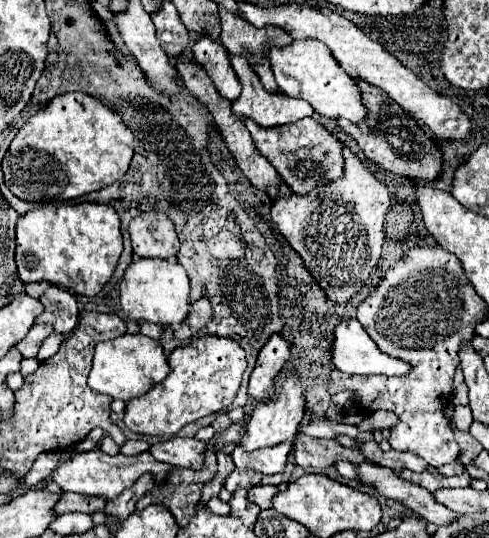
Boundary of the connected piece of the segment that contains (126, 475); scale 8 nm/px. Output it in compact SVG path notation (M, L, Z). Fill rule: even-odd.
M93 448L89 452L75 452L73 458L67 458L61 464L57 464L51 478L63 490L83 494L83 496L103 496L107 500L113 500L125 488L133 486L133 482L145 472L151 472L155 476L155 482L161 484L167 476L169 468L173 468L173 466L165 466L165 464L157 462L149 452L141 452L137 456L125 456L119 452L117 456L109 456L109 454L101 452L99 448Z

